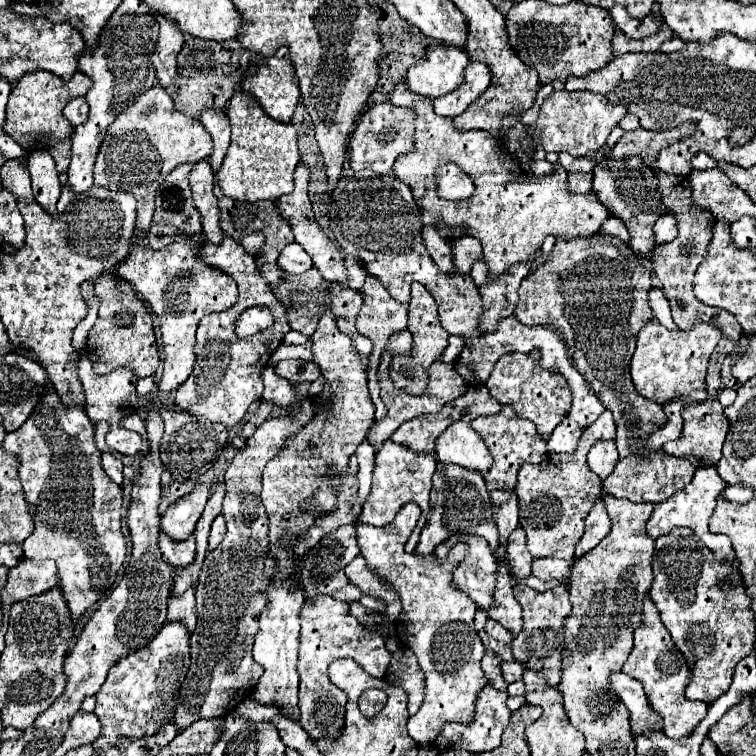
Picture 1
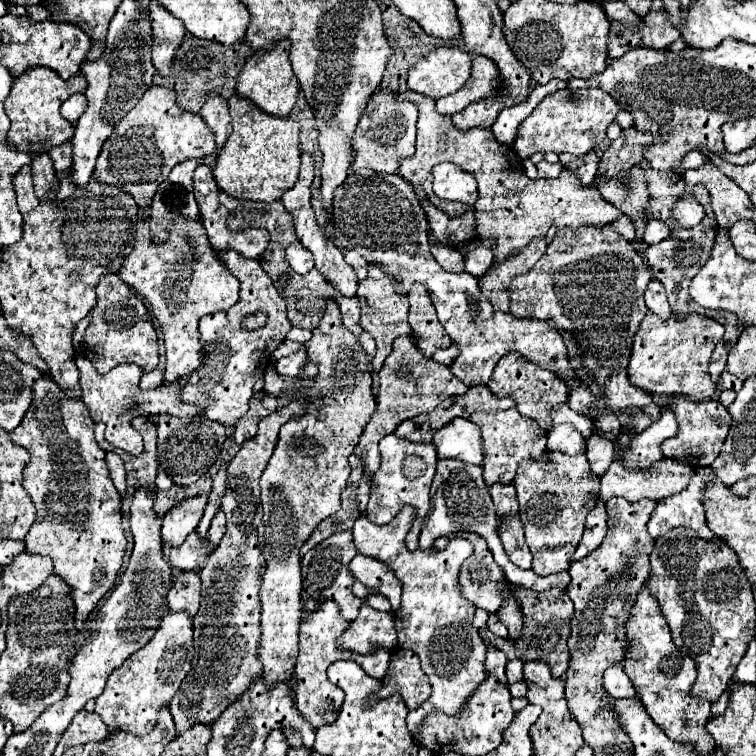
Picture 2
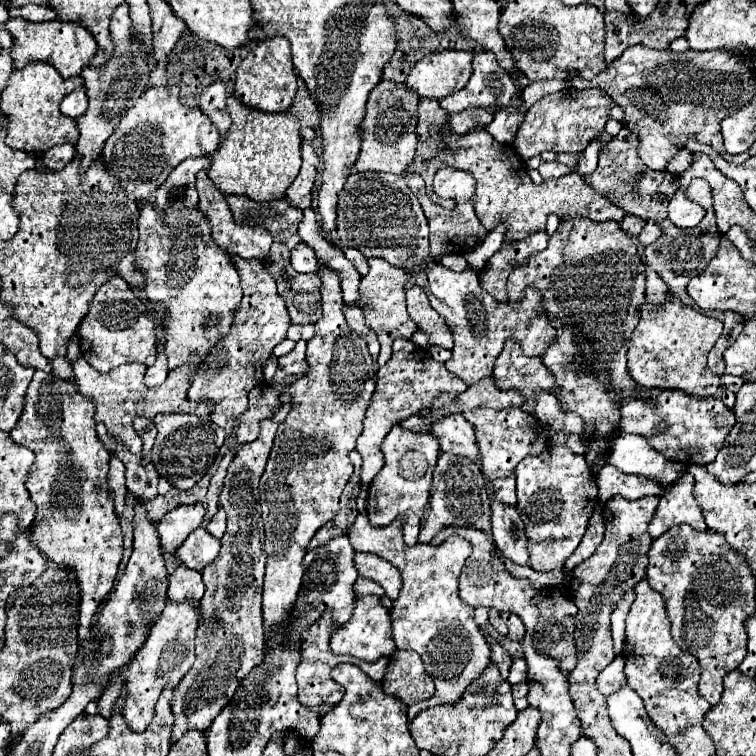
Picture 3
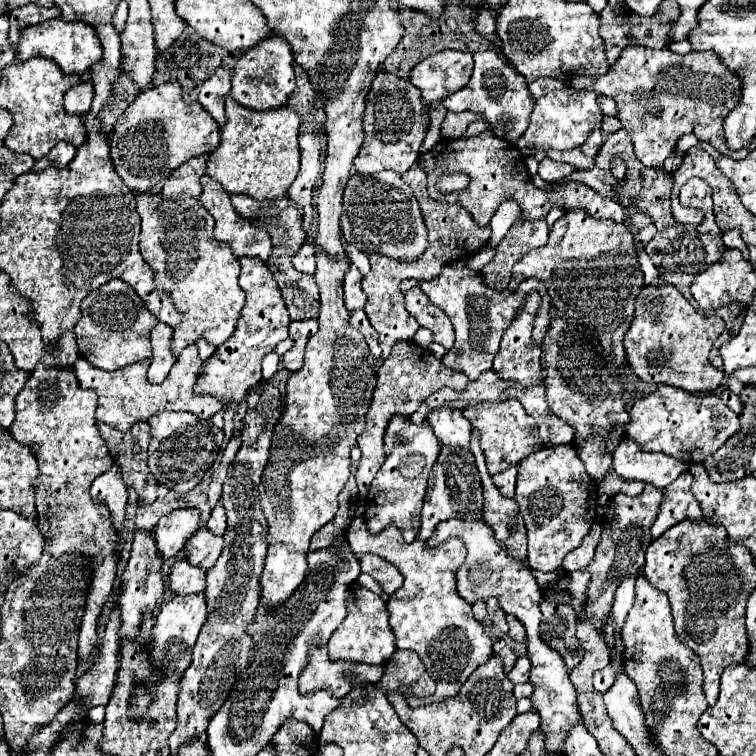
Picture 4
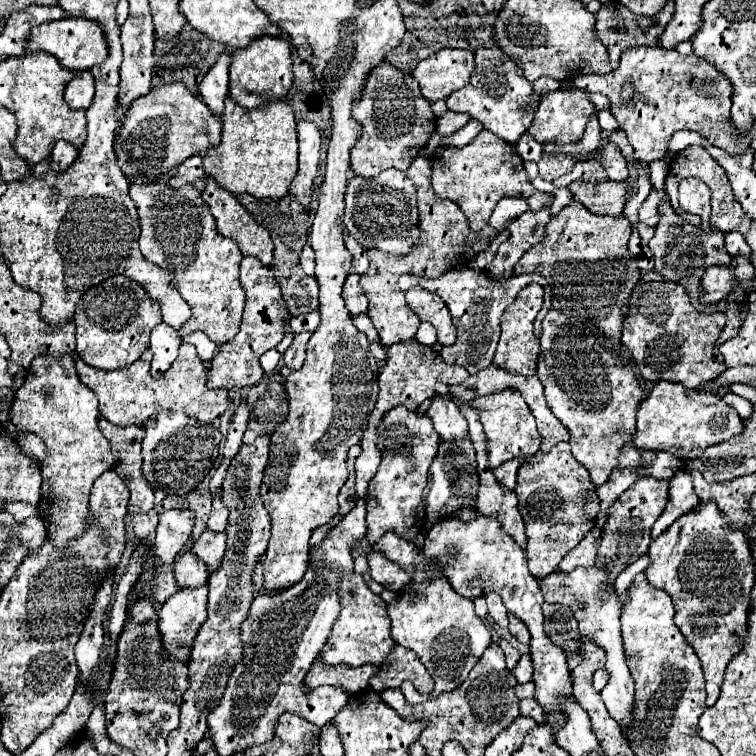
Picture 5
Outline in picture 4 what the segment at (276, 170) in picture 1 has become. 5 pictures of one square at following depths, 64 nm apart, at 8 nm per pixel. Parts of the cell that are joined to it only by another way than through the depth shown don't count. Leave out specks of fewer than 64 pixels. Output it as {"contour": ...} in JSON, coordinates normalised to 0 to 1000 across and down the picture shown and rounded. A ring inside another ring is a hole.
{"contour":[[[302,127],[299,153],[302,164],[294,169],[294,188],[283,201],[275,204],[272,230],[302,257],[325,257],[339,265],[362,265],[378,259],[378,251],[389,241],[397,222],[394,151],[381,140],[352,148],[328,146]]]}

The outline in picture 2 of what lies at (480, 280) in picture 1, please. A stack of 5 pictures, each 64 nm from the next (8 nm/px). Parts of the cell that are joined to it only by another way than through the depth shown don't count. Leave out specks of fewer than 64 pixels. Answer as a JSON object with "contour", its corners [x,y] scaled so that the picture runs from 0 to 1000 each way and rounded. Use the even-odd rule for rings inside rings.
{"contour":[[[635,320],[635,325],[630,328],[630,333],[624,331],[619,336],[619,341],[616,341],[616,357],[624,365],[638,368],[646,360],[648,352],[651,352],[651,331],[640,320]]]}

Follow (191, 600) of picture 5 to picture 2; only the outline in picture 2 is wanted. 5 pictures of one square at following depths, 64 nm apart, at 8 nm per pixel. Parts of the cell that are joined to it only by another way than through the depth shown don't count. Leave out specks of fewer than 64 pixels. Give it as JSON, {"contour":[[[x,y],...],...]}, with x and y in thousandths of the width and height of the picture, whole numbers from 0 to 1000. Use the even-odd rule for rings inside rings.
{"contour":[[[222,810],[201,847],[143,894],[138,915],[127,923],[124,942],[143,960],[143,968],[151,971],[164,966],[177,974],[196,971],[209,958],[212,937],[220,937],[235,915],[238,902],[251,886],[254,870],[257,854],[251,815],[246,810]]]}

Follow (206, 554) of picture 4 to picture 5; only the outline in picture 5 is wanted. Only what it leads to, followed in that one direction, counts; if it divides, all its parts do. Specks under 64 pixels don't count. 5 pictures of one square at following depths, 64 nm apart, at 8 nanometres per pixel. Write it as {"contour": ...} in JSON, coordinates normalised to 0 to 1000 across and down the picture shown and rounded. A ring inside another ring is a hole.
{"contour":[[[270,701],[265,712],[257,714],[254,728],[275,749],[275,754],[286,754],[299,728],[299,706],[296,704],[283,706],[280,701]]]}

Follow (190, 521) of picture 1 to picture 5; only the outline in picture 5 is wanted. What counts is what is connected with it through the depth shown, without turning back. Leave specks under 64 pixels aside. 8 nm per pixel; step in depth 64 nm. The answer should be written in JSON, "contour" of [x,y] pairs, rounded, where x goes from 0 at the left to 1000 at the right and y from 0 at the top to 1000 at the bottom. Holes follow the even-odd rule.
{"contour":[[[222,675],[212,683],[201,733],[214,746],[228,746],[230,738],[243,728],[254,709],[257,677],[251,675]]]}

